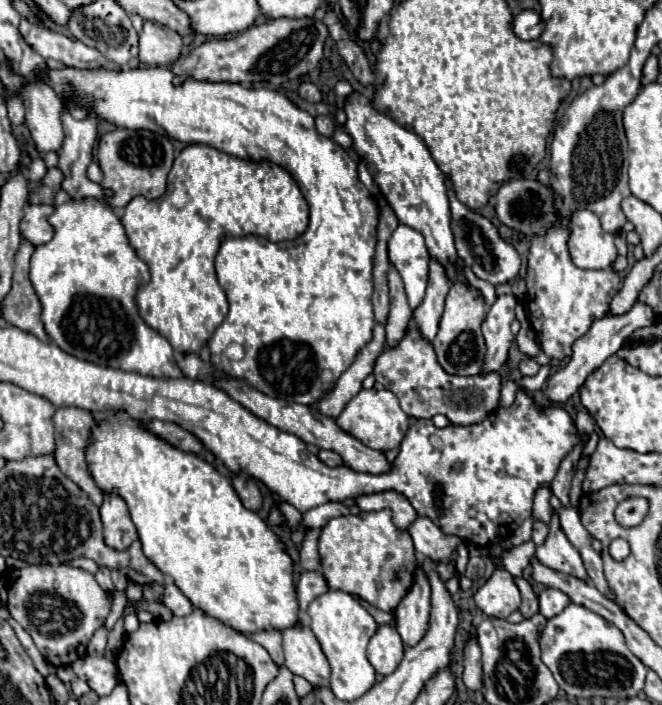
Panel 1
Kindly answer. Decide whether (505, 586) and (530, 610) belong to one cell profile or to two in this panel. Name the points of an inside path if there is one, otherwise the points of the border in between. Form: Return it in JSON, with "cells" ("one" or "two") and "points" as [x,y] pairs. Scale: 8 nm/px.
{"cells":"two","points":[[514,578],[516,584],[518,585],[518,588],[520,589],[520,594],[522,597],[522,603],[520,604],[519,610]]}

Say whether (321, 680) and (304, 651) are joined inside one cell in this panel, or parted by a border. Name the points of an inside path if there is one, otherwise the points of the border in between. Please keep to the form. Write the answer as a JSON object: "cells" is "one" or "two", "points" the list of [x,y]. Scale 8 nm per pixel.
{"cells":"one","points":[[317,679]]}

